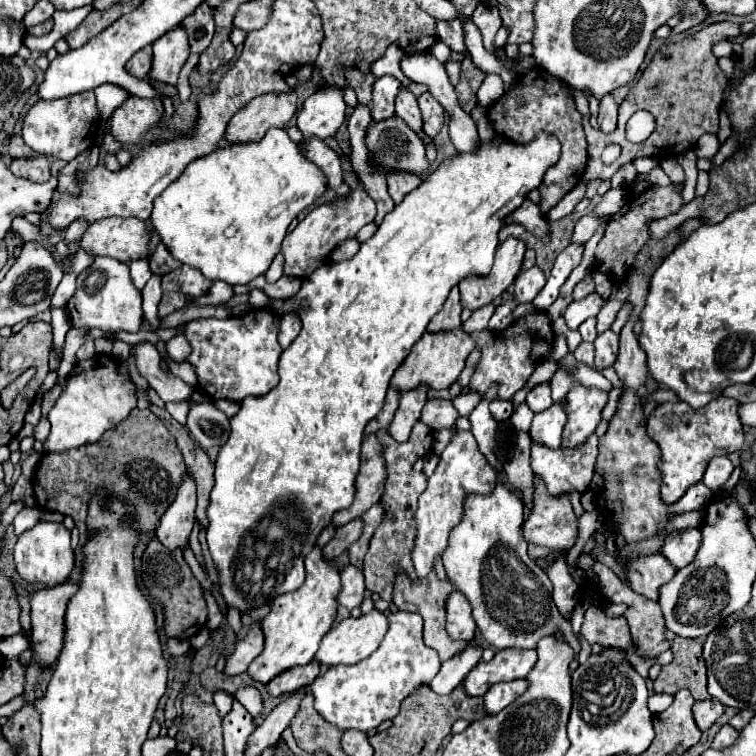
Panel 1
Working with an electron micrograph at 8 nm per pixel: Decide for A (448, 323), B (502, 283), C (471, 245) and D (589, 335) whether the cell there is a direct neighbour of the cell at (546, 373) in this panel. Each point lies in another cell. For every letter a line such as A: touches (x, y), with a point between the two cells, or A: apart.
A: apart
B: apart
C: apart
D: apart

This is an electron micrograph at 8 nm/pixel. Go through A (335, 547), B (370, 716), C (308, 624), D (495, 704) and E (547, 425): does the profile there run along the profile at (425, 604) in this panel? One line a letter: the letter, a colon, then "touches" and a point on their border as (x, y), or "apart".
A: apart
B: touches (422, 633)
C: apart
D: apart
E: apart

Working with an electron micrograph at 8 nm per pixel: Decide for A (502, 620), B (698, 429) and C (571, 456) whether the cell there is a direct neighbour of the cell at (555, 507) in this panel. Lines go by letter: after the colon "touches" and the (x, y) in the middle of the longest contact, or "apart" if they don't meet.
A: touches (521, 525)
B: apart
C: touches (548, 490)

